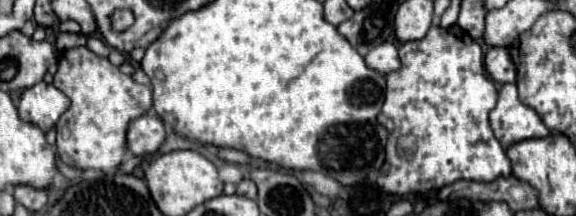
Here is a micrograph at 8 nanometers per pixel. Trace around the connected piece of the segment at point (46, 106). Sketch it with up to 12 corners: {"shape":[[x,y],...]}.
{"shape":[[41,81],[23,91],[23,123],[47,131],[69,107],[69,97]]}

